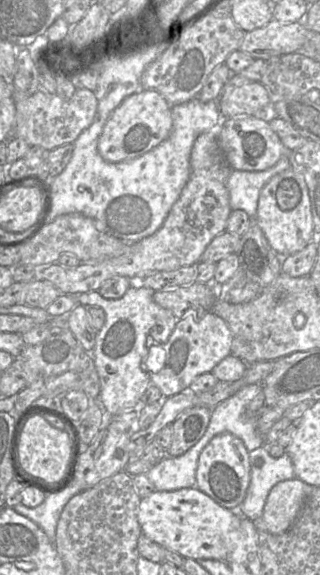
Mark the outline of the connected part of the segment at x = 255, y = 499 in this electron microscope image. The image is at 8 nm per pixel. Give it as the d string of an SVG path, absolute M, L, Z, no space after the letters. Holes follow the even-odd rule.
M271 444L262 446L249 452L250 483L245 498L238 508L242 517L253 522L260 522L263 509L270 490L277 483L295 478L292 460L288 453L278 457L271 457L268 453ZM261 458L261 466L255 466L255 459Z

